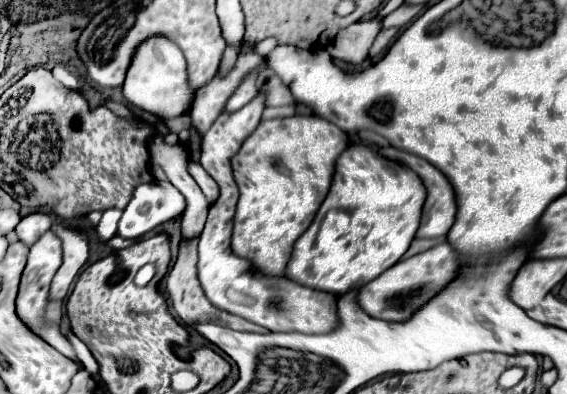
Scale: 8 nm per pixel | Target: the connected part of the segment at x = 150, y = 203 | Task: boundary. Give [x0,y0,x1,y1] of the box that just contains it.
[117,182,185,238]

